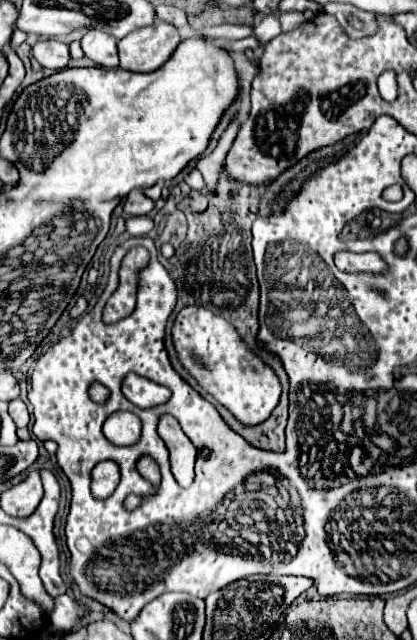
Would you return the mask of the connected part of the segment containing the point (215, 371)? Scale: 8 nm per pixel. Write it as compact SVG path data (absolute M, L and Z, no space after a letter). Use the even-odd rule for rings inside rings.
M186 305L174 319L172 341L182 367L242 425L260 425L260 421L266 421L272 415L272 409L276 409L282 395L282 383L274 369L266 365L258 353L244 345L236 327L228 325L224 317L204 309L202 305ZM192 357L204 361L204 367Z

